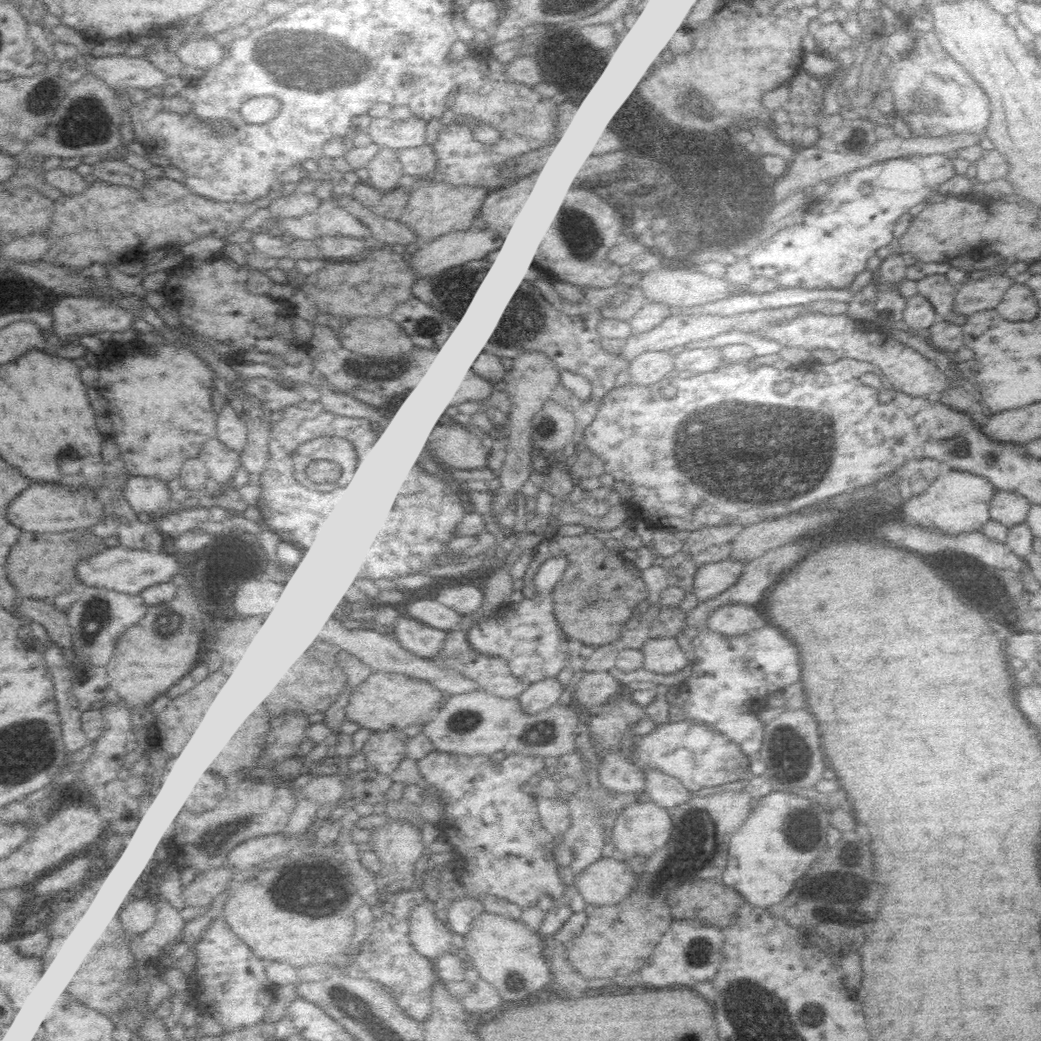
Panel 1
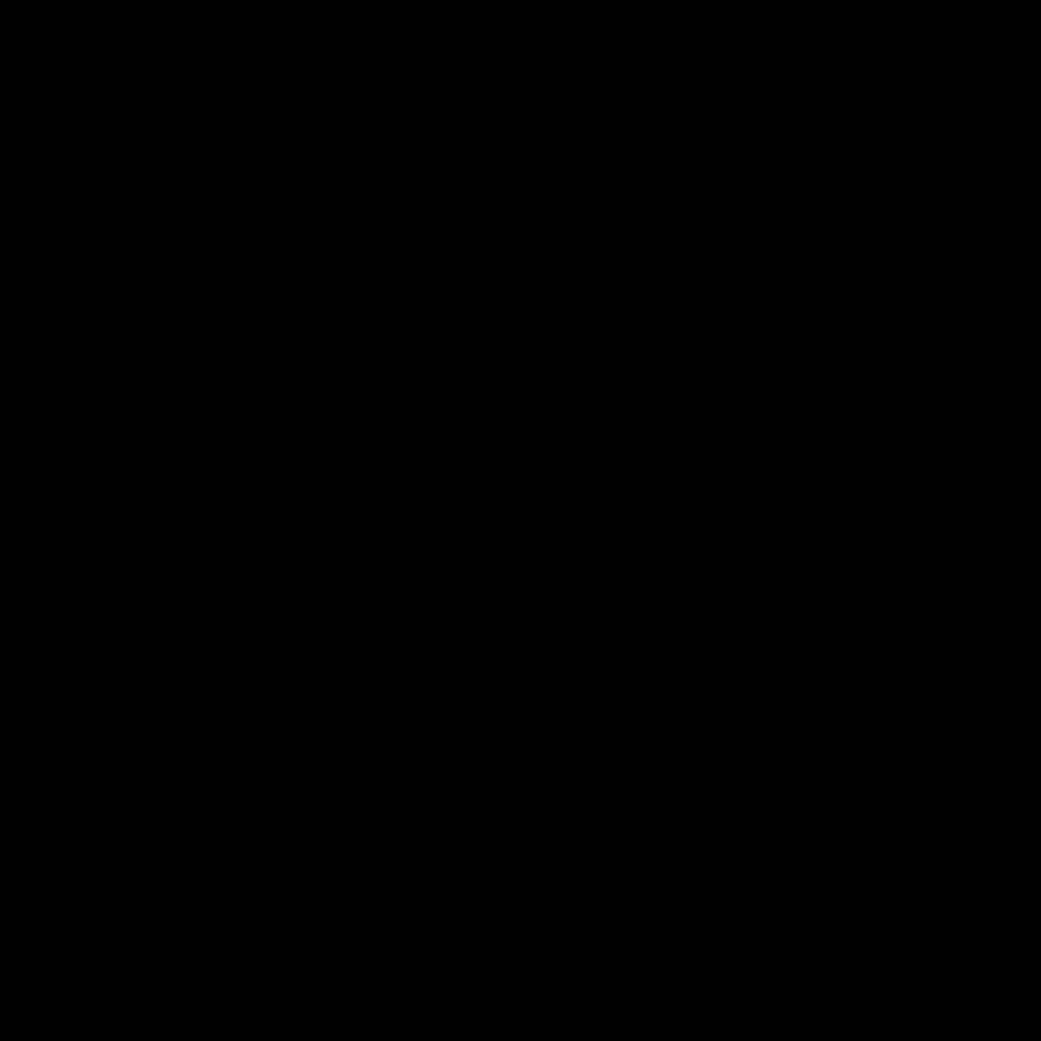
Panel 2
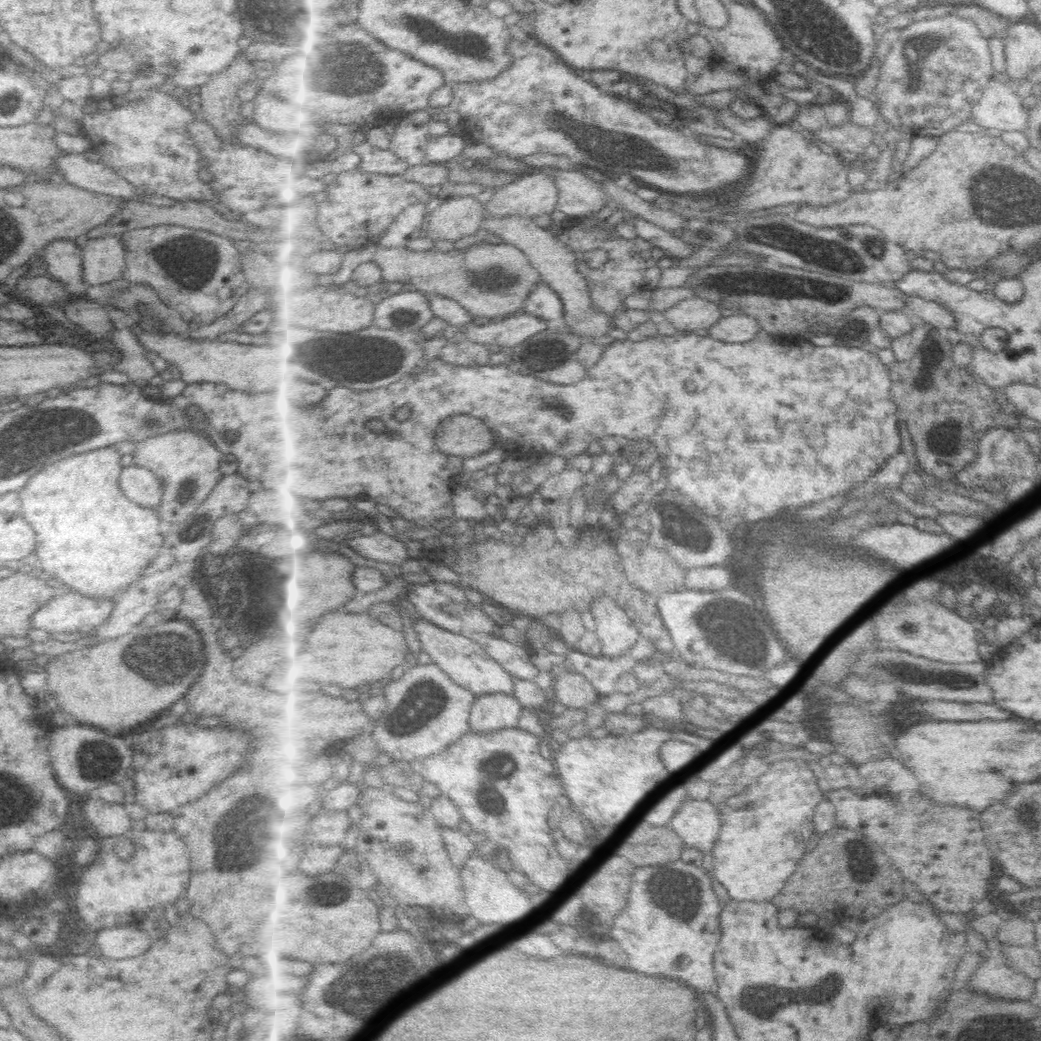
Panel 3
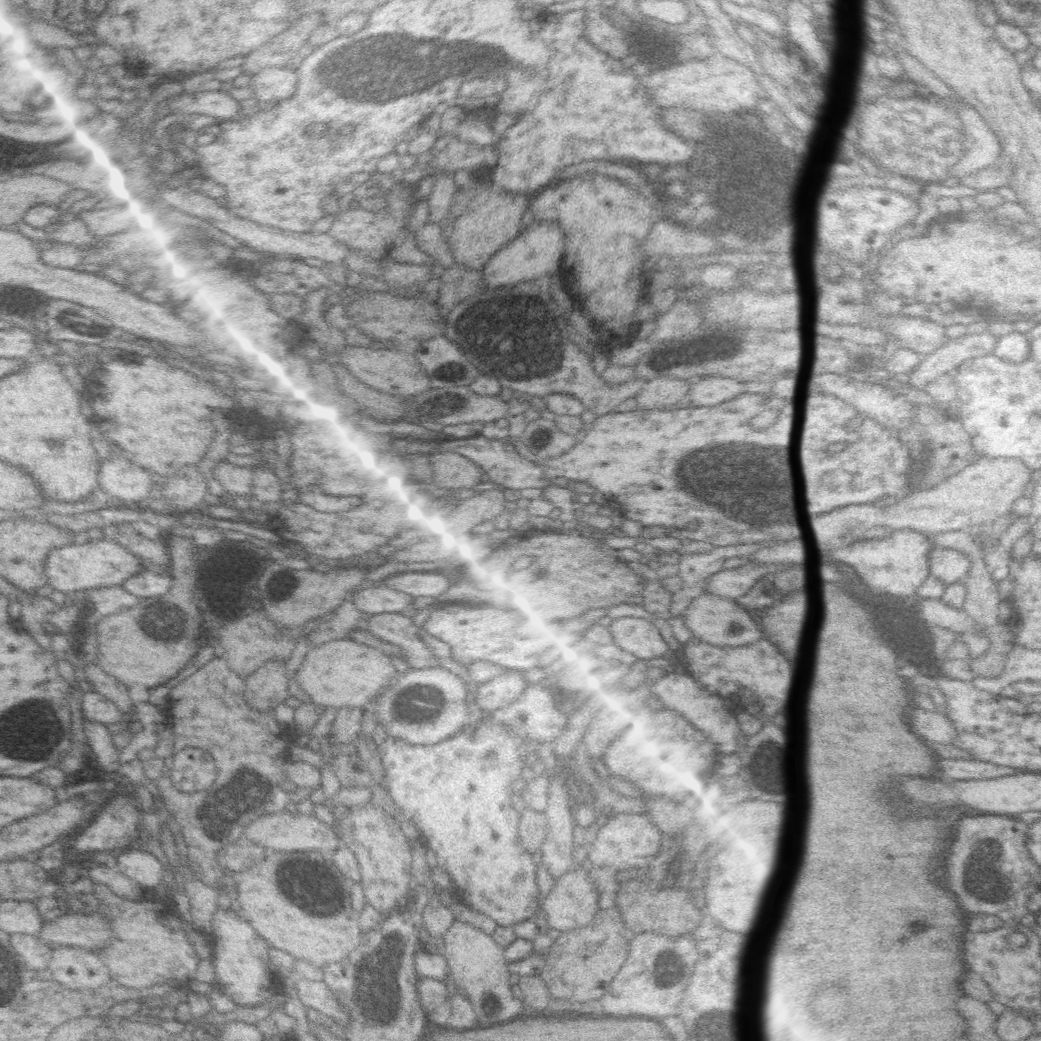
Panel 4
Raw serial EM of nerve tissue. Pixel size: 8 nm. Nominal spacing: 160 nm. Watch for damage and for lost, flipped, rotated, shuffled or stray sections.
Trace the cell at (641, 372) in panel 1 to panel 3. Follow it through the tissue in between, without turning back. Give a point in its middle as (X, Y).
(697, 315)

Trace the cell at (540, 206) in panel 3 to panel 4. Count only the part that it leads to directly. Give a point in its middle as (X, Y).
(538, 254)

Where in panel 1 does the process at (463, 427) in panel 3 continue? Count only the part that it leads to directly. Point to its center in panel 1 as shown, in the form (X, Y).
(455, 447)

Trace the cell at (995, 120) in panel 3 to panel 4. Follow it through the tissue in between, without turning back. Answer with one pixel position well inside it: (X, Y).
(982, 147)

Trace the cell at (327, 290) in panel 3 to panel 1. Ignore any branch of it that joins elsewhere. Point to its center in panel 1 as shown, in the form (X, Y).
(370, 337)

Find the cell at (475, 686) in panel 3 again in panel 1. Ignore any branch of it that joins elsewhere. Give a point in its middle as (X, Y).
(416, 637)

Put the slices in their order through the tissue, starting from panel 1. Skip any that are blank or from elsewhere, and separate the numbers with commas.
1, 4, 3

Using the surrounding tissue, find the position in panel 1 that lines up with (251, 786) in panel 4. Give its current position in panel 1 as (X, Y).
(262, 808)

